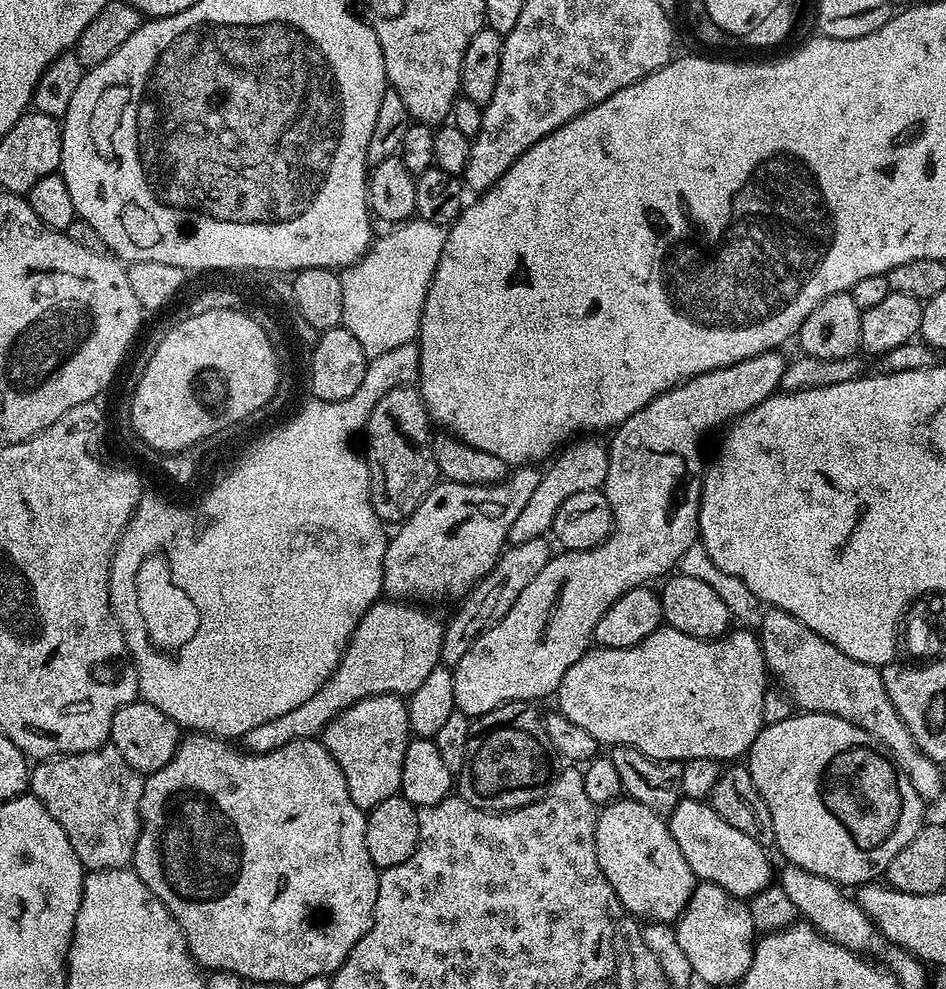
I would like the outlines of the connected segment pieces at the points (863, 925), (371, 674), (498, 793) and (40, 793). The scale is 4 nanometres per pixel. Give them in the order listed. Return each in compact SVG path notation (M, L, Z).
M788 864L781 872L779 869L778 884L786 890L786 894L790 894L790 902L794 902L797 913L828 940L861 954L868 954L871 948L882 944L882 937L872 925L871 918L860 909L860 905L851 895L843 896L840 893L843 892L841 885L835 884L833 880L810 874L810 870L802 870L798 866Z
M381 598L371 604L366 614L358 622L354 634L349 638L344 652L336 669L330 674L330 678L316 691L302 706L290 710L290 714L282 714L282 718L274 718L270 722L262 722L262 726L254 726L254 730L246 730L242 737L242 748L245 753L257 756L266 754L270 750L278 750L286 746L292 740L311 740L319 737L327 726L342 710L346 710L355 700L361 700L367 696L381 696L390 694L407 698L411 696L418 686L440 664L440 651L442 650L442 638L444 637L445 621L439 620L432 612L427 612L427 607L416 602L401 602L391 598Z
M515 700L513 704L503 704L490 710L485 716L471 721L472 734L468 738L466 762L458 774L458 795L470 806L482 808L486 812L513 812L527 804L541 800L548 793L548 785L554 779L552 743L544 729L541 713L536 713L531 703Z
M111 742L105 744L102 748L95 748L93 752L79 752L69 756L54 756L51 760L39 761L30 772L31 795L38 797L42 802L42 806L46 806L46 810L50 810L54 822L58 822L58 826L62 826L62 830L66 830L66 838L70 838L70 846L74 846L74 854L78 854L78 858L84 864L85 869L94 872L110 870L111 868L126 868L131 865L132 855L136 849L136 839L140 833L140 803L142 802L144 782L145 777L130 766L126 766L126 758L122 758L122 754L118 754L116 745Z

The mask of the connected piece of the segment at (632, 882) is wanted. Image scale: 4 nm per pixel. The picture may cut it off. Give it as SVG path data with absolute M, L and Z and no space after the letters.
M617 798L610 804L603 805L596 813L596 833L594 834L596 853L598 854L598 866L602 866L602 874L606 874L606 882L614 886L614 894L618 894L621 909L644 922L675 922L679 920L684 909L688 907L692 892L698 883L695 874L690 870L690 862L682 858L682 850L678 850L678 842L674 842L674 834L670 834L668 821L661 813L655 812L650 806L642 806L642 802L627 798Z

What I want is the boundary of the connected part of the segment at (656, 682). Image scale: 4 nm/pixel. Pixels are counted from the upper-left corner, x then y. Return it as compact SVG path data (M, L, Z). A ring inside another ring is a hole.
M661 626L656 629L654 634L650 634L644 639L641 644L626 646L625 648L602 648L599 646L589 648L582 658L578 658L578 662L574 662L574 666L570 666L570 670L566 670L559 688L554 693L554 700L560 703L557 705L558 711L562 715L570 718L570 722L582 726L582 730L586 730L586 734L590 734L601 745L625 744L626 746L634 746L638 750L642 750L642 754L646 754L655 760L683 762L694 758L706 758L717 762L732 762L735 761L732 760L735 756L743 757L747 753L748 749L752 747L754 738L766 723L764 691L768 688L768 680L770 684L770 673L768 667L764 664L760 638L755 631L747 632L746 629L740 628L737 632L735 630L729 631L725 635L717 636L714 640L703 640L702 638L694 638L690 634L682 634L682 630Z

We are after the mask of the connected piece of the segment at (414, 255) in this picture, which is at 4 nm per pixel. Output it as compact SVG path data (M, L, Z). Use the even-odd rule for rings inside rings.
M409 218L388 231L392 232L381 240L373 239L363 258L340 272L343 327L358 338L370 358L389 352L394 346L411 344L419 337L428 287L448 237L442 226L419 218Z

